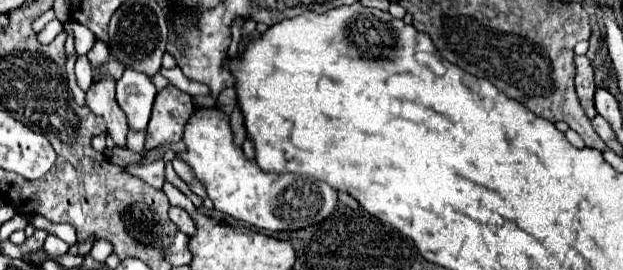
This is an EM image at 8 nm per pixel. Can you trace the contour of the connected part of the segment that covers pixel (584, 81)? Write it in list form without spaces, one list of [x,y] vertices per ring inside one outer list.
[[[575,56],[575,92],[579,96],[579,102],[587,114],[587,118],[595,118],[595,74],[591,68],[591,62],[587,56]]]

